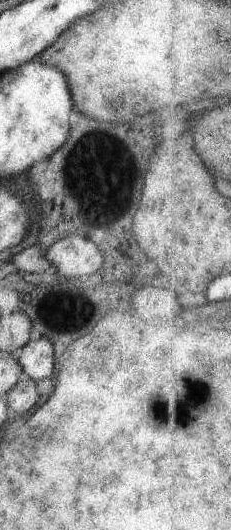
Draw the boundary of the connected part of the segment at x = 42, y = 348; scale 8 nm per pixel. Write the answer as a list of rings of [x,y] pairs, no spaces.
[[[40,336],[36,341],[25,343],[20,349],[17,362],[23,371],[23,376],[33,379],[50,378],[54,371],[54,349],[50,339]]]

